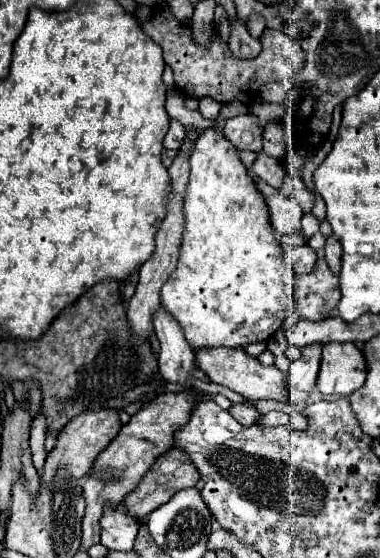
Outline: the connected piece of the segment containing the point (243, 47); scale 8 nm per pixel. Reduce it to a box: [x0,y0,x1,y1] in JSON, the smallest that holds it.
[228,19,260,59]

